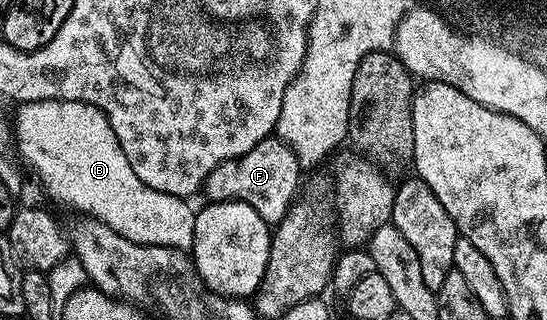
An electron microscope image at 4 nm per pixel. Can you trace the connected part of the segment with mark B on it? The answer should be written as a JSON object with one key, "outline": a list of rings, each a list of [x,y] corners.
{"outline":[[[48,99],[47,101],[31,101],[30,103],[22,103],[16,108],[17,110],[17,147],[21,150],[22,155],[33,165],[34,169],[41,174],[45,181],[46,187],[55,198],[77,208],[81,209],[86,216],[99,220],[100,223],[107,224],[111,229],[115,229],[115,233],[119,233],[123,237],[127,237],[127,241],[135,241],[143,245],[155,245],[156,247],[173,247],[177,251],[188,252],[193,245],[193,239],[189,235],[190,229],[195,229],[195,211],[189,208],[190,200],[180,195],[168,195],[167,193],[159,193],[155,189],[151,189],[143,181],[139,181],[139,177],[135,173],[135,169],[131,165],[131,161],[127,161],[127,157],[123,153],[123,149],[119,145],[119,141],[115,137],[115,129],[111,129],[109,119],[95,105],[90,103],[80,103],[79,101],[67,101],[66,99]]]}

